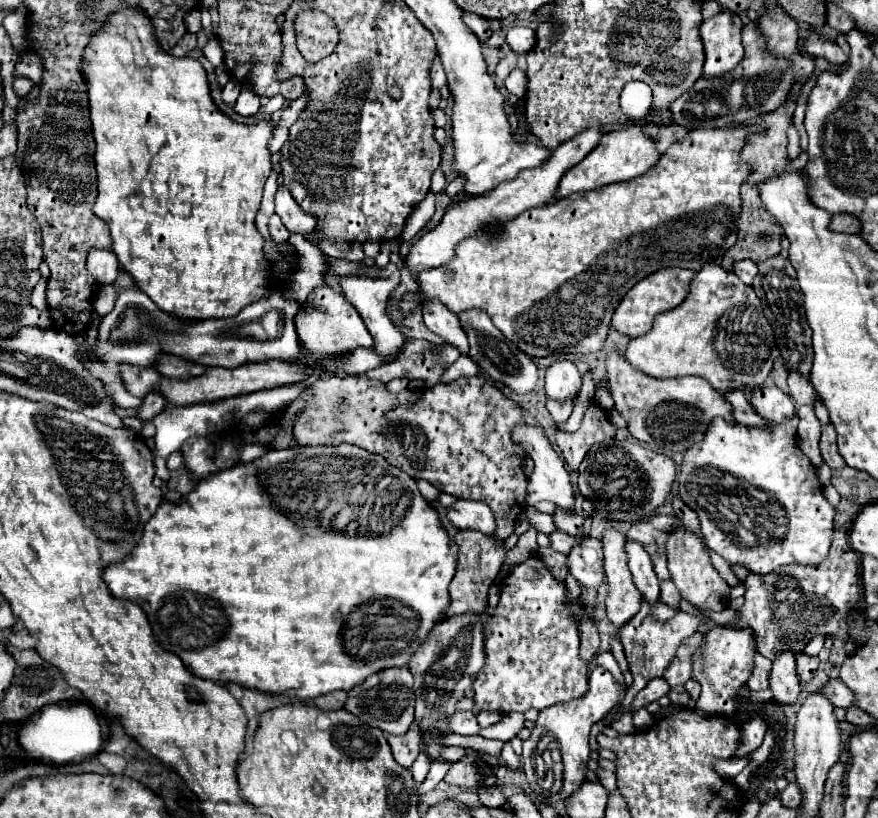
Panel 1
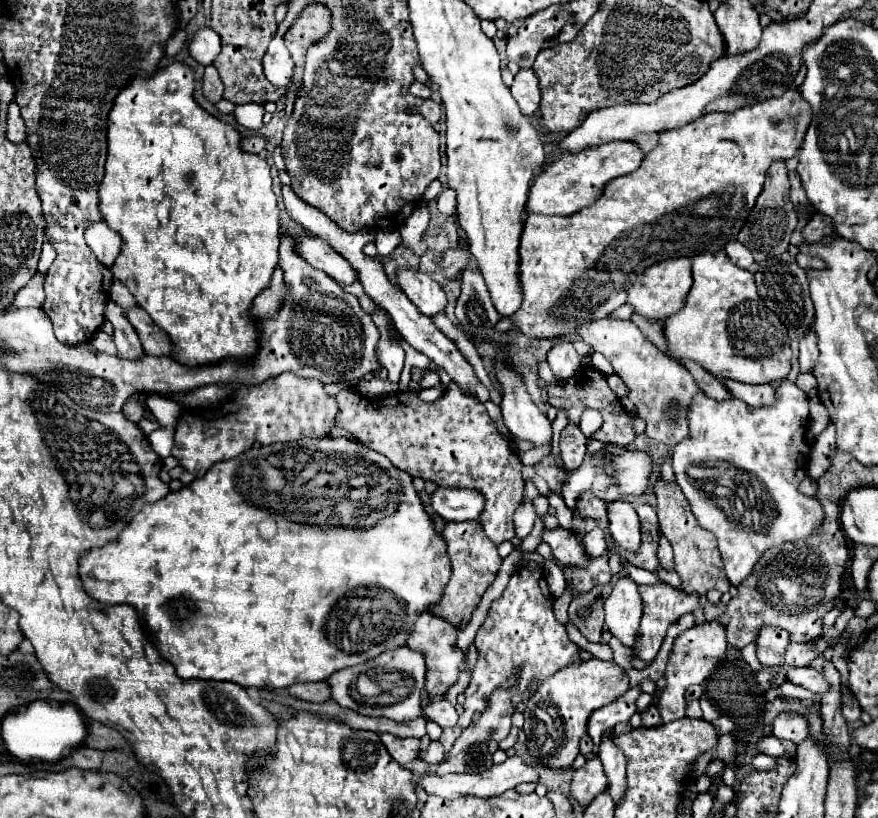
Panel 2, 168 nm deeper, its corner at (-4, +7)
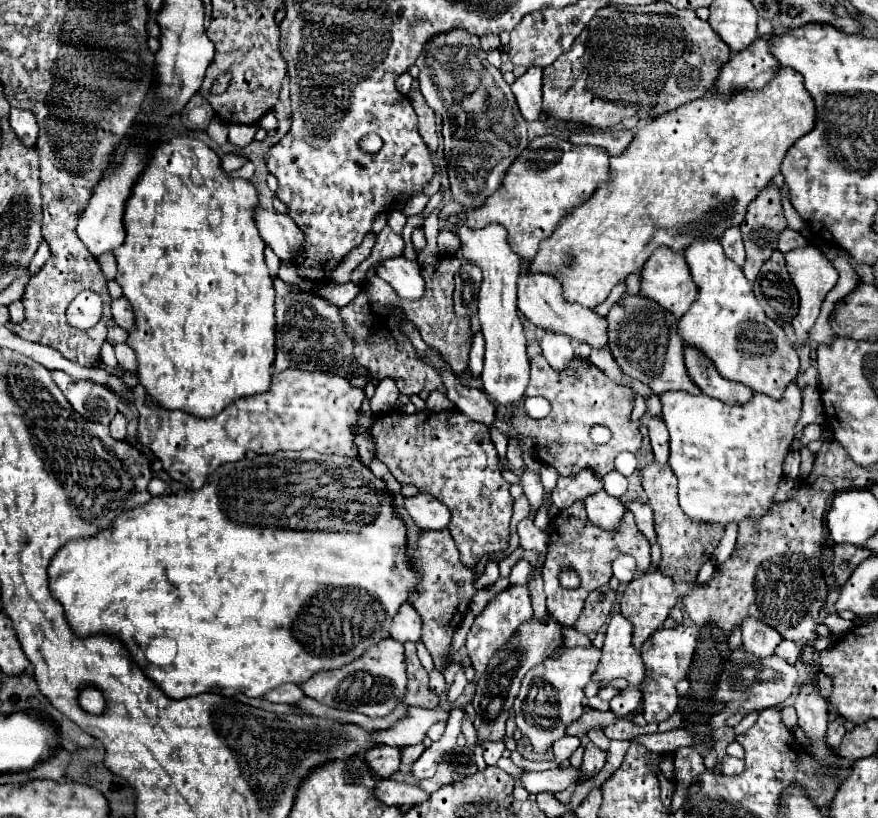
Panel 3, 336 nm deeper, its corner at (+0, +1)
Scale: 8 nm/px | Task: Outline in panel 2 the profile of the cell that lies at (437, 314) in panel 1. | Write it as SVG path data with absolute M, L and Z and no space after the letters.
M407 265L397 267L395 275L397 275L397 285L421 309L421 313L433 317L437 311L445 309L447 305L445 291L433 277L421 271L413 271Z

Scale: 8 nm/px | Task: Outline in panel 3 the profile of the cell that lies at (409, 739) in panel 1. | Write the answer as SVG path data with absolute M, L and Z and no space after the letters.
M375 745L365 753L365 761L381 779L387 779L401 767L401 747Z

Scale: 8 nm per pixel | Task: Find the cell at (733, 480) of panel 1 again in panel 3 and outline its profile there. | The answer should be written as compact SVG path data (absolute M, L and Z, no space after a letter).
M789 383L781 399L773 399L765 393L755 393L747 405L725 405L719 399L707 395L691 395L685 391L661 393L663 419L669 431L671 457L669 465L679 479L679 505L691 521L729 525L743 519L761 521L773 505L773 495L779 489L783 473L783 461L789 453L795 437L795 425L801 417L801 391L797 383Z

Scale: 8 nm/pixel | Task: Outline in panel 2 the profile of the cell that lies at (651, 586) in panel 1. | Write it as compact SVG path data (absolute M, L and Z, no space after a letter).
M617 499L607 503L607 517L609 517L609 531L613 539L629 549L637 551L641 543L641 525L635 513L635 507L627 499Z

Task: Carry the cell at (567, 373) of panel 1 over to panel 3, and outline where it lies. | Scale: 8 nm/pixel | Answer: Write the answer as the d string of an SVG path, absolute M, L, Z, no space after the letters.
M547 333L541 339L539 345L543 349L543 357L557 371L565 369L565 365L569 365L569 361L575 357L573 355L573 345L571 345L569 337L563 337L563 335L557 335L557 333Z

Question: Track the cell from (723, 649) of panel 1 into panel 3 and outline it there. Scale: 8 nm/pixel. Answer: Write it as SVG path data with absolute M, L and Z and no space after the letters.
M679 625L675 629L657 629L649 641L643 643L641 657L647 667L647 679L641 685L643 691L643 715L647 723L659 723L673 715L677 709L677 689L675 685L687 677L693 663L693 655L699 645L699 629Z

